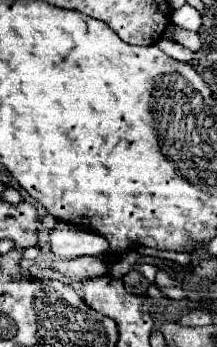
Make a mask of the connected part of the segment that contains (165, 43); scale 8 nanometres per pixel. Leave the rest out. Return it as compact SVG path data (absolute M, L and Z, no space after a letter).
M161 37L155 45L157 45L163 53L167 53L169 57L173 57L173 59L179 59L179 61L185 61L185 63L189 63L189 61L193 59L193 53L191 53L187 47L183 47L181 43L177 43L177 41L171 41L171 39Z

